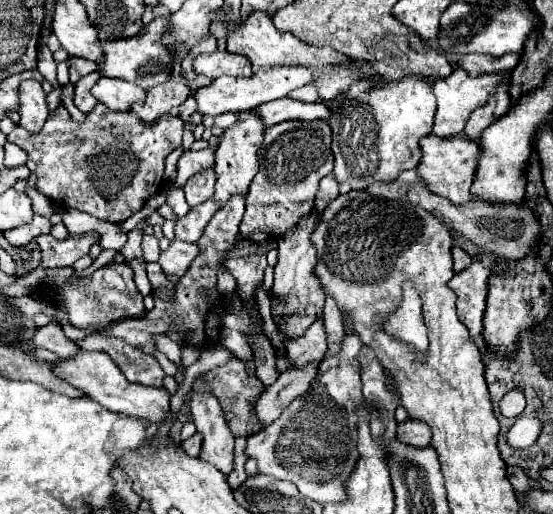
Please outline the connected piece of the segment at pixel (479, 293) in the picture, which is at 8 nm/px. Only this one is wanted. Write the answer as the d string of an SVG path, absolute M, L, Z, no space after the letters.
M473 262L465 272L459 272L449 280L449 286L457 296L457 316L467 326L473 338L483 330L487 278L489 272L483 268L483 264Z

